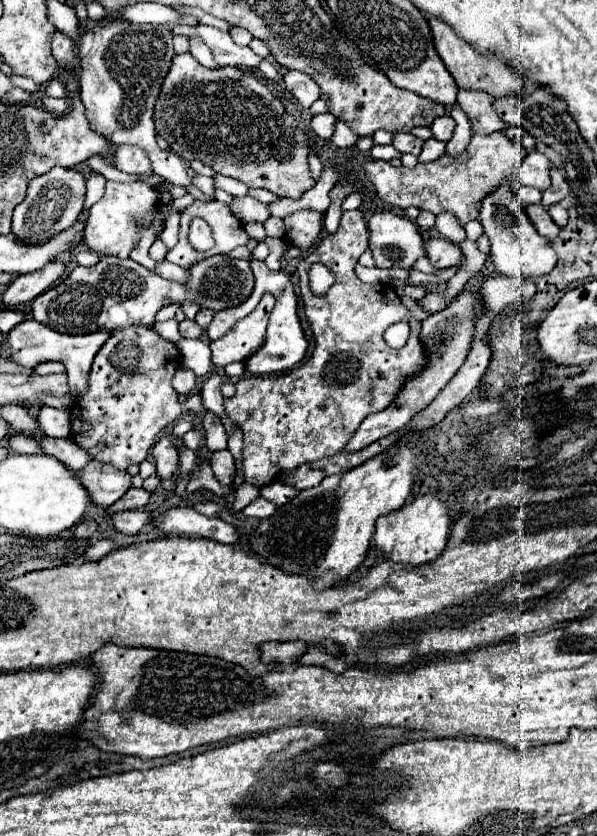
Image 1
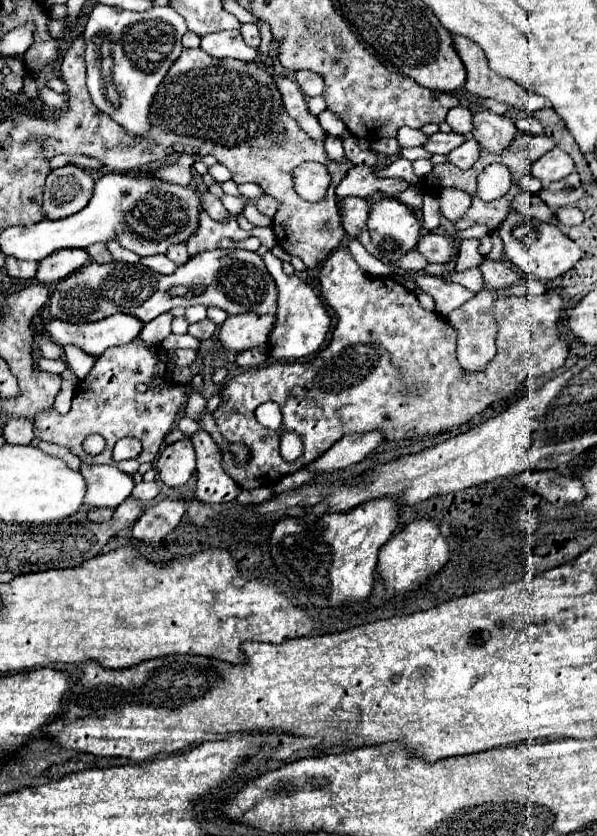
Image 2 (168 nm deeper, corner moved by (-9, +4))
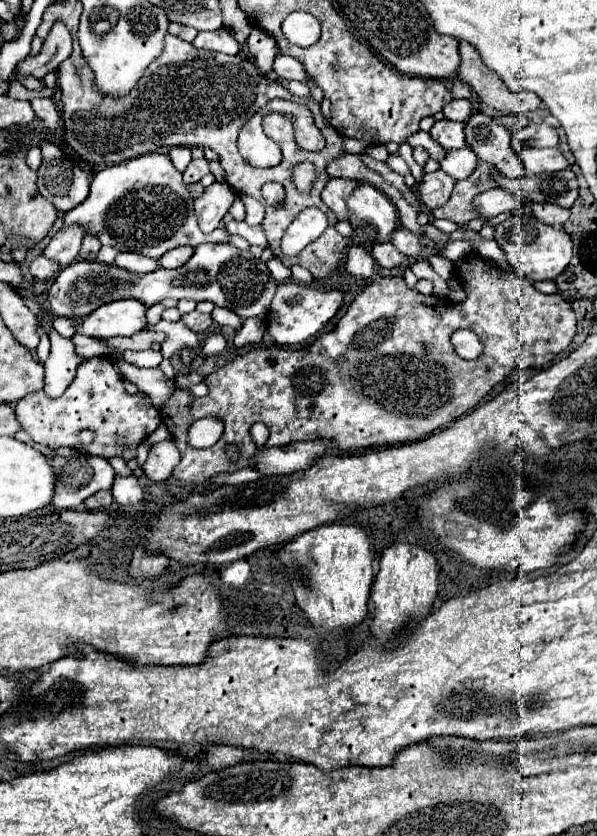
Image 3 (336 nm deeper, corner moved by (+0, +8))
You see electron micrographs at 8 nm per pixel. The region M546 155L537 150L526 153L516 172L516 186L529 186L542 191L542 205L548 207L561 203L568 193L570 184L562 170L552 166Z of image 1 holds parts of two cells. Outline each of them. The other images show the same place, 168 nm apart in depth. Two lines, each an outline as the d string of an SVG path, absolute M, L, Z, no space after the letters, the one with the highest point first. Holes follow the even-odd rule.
M537 150L525 154L514 179L516 186L534 187L542 192L551 186L552 164L545 156Z
M552 166L550 178L551 186L542 192L542 205L546 207L553 206L555 203L561 203L570 193L570 184L568 184L562 170Z

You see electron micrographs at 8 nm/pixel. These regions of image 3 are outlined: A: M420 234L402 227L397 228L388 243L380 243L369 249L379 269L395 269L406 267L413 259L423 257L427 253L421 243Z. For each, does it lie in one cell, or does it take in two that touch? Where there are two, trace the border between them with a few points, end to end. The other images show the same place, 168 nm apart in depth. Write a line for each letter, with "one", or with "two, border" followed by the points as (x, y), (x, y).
A: two, border (389, 242), (400, 251), (411, 260)

